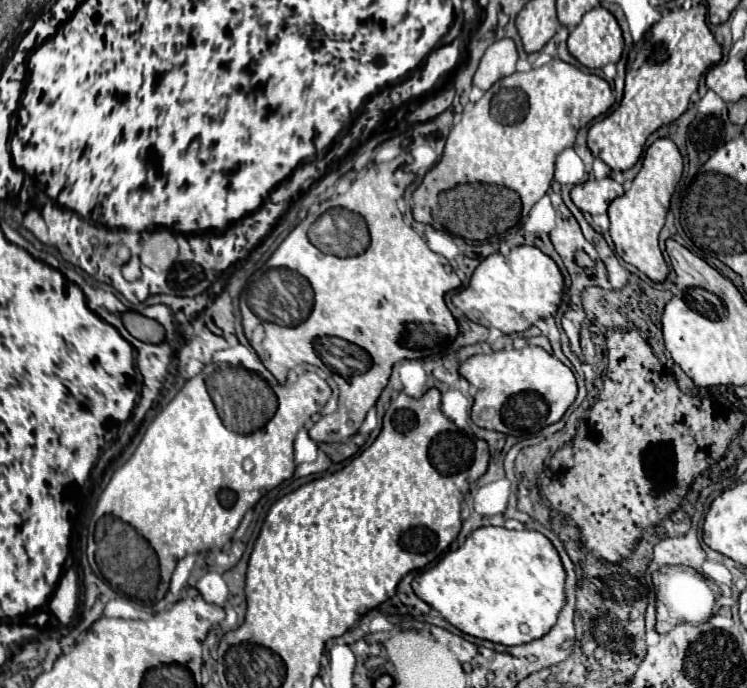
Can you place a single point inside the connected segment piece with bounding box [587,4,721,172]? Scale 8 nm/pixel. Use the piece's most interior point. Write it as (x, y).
(659, 81)

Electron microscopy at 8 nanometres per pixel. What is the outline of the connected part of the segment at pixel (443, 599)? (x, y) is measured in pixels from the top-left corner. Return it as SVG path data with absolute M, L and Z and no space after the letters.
M483 526L433 568L413 578L415 594L465 634L503 646L527 644L547 634L565 604L565 570L555 546L537 530Z

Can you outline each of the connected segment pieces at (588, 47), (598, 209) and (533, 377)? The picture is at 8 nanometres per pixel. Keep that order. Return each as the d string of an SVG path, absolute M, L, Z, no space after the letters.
M597 6L583 16L567 38L567 48L583 66L595 70L617 62L623 52L623 36L615 16Z
M613 178L603 180L587 180L583 184L573 186L571 200L573 204L591 216L607 214L607 206L611 200L623 196L623 186Z
M539 346L471 356L459 366L459 374L477 388L475 404L471 410L473 422L481 428L513 434L519 438L533 436L541 428L559 422L577 398L573 372Z

